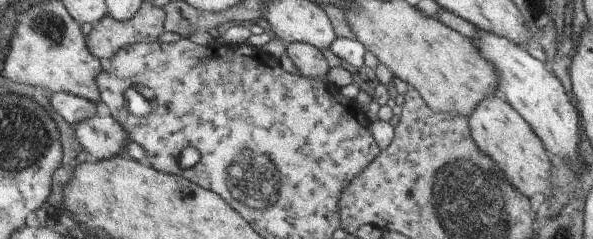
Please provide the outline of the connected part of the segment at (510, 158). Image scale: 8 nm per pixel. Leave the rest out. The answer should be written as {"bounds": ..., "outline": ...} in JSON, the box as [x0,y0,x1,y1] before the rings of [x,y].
{"bounds":[467,96,553,199],"outline":[[[502,96],[485,97],[467,118],[479,150],[495,161],[511,186],[528,199],[537,192],[546,198],[553,194],[548,150],[530,124]]]}

